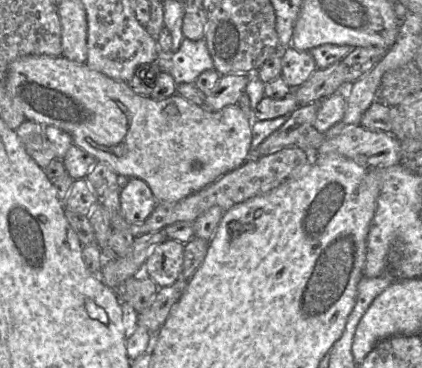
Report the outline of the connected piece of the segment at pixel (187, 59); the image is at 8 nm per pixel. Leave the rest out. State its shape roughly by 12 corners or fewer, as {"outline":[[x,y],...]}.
{"outline":[[184,37],[164,71],[176,82],[195,83],[215,69],[205,38]]}

